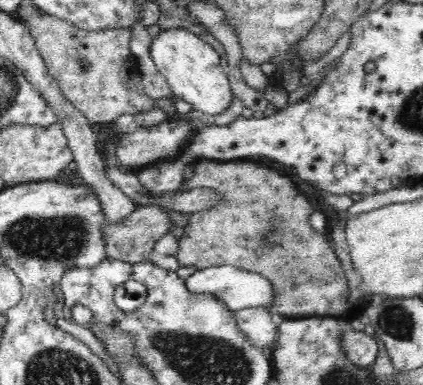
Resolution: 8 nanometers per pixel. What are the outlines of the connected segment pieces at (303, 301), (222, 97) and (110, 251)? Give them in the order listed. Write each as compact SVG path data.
M201 158L193 164L193 176L183 179L181 189L188 190L196 186L216 189L223 194L224 202L217 204L214 208L189 214L189 227L185 228L184 234L179 238L180 248L175 254L179 266L207 269L230 265L253 270L265 276L278 291L268 308L278 319L282 318L282 314L340 318L341 314L350 308L348 298L344 296L348 292L346 272L336 259L328 236L310 227L308 216L315 211L315 207L288 176L280 174L275 169L259 166L254 162L246 162L246 160L213 161Z
M186 29L160 31L150 49L157 69L164 75L174 98L182 98L192 104L194 110L204 114L220 114L232 102L233 90L229 75L220 65L220 55L214 48Z
M152 205L138 206L121 225L108 222L103 226L107 256L133 265L144 262L148 260L148 254L153 251L156 241L171 233L172 229L173 222L166 210Z

